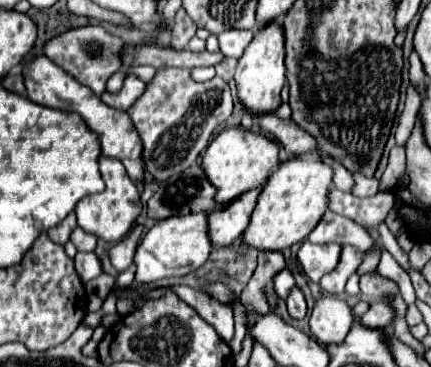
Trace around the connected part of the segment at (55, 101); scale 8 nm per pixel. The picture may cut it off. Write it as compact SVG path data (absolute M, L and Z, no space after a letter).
M39 56L31 64L27 64L23 68L23 76L25 76L25 86L27 86L27 96L35 104L43 104L43 106L49 106L49 108L61 108L61 110L71 110L71 112L81 114L83 120L89 124L89 128L101 136L103 156L121 160L121 164L125 166L129 178L135 184L145 182L141 138L139 138L137 128L133 128L133 122L129 120L127 112L103 104L99 100L99 96L95 96L89 88L79 84L77 80L73 80L73 76L69 76L63 68L57 68L47 56Z

